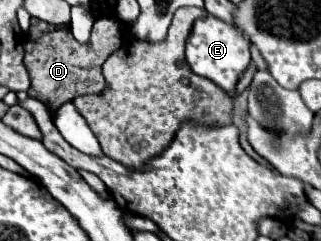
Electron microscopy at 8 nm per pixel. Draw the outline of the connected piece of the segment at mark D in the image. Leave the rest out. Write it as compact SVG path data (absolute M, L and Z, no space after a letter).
M97 19L93 25L91 45L79 45L69 31L49 31L41 35L37 41L25 43L25 65L31 77L31 89L27 91L29 97L35 97L49 105L51 113L57 115L57 107L61 103L73 101L77 95L101 95L107 87L105 77L101 73L101 65L105 59L117 51L123 43L123 23L115 19Z

